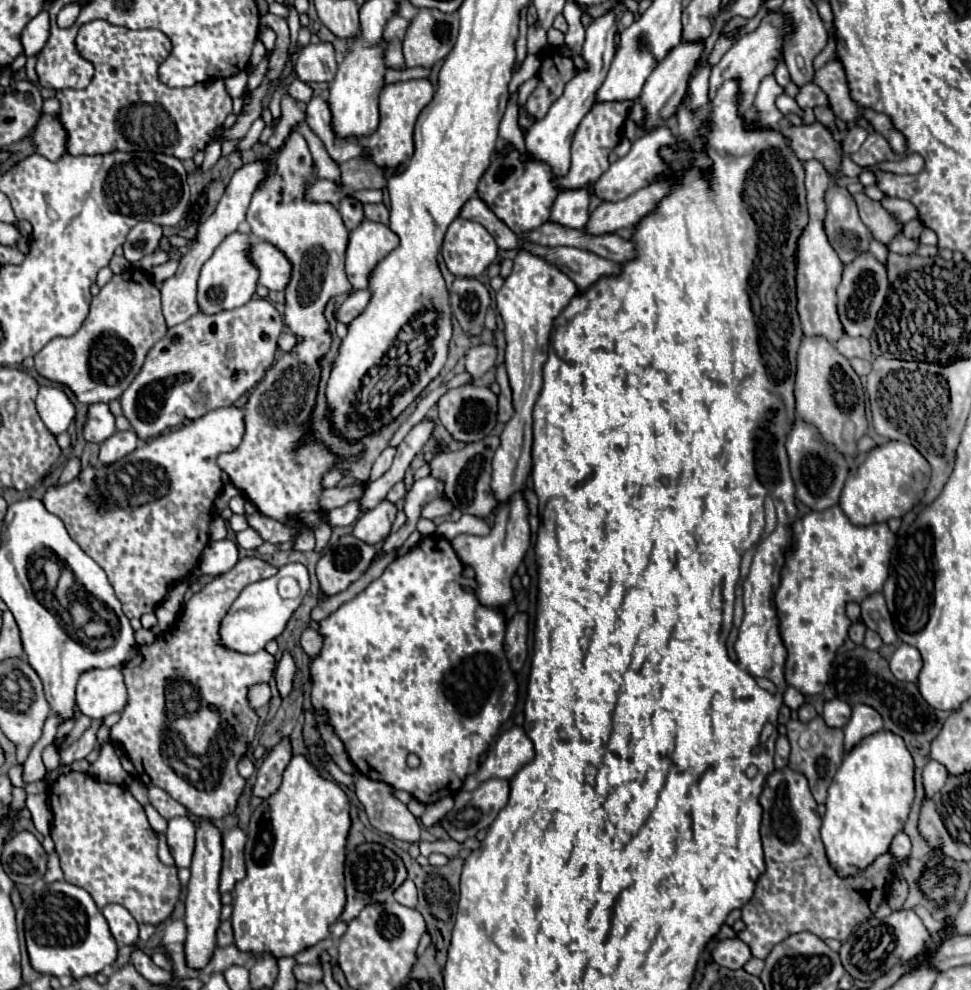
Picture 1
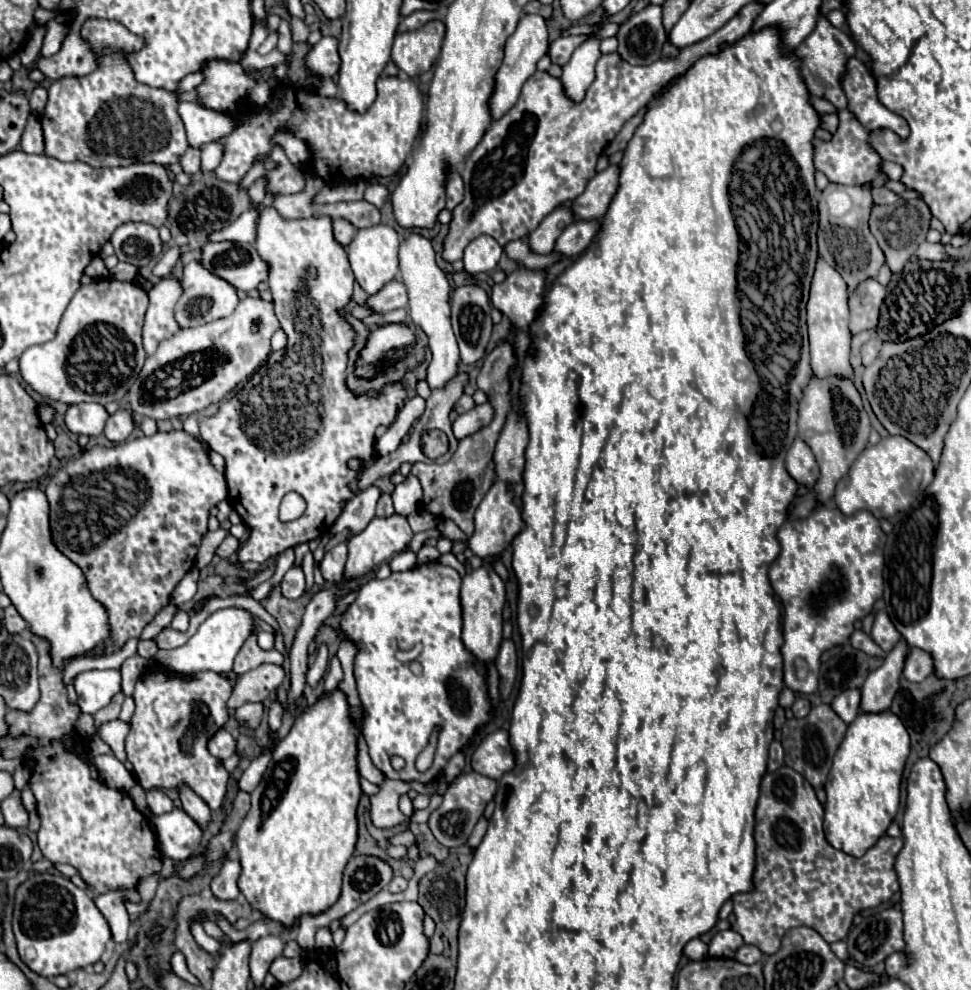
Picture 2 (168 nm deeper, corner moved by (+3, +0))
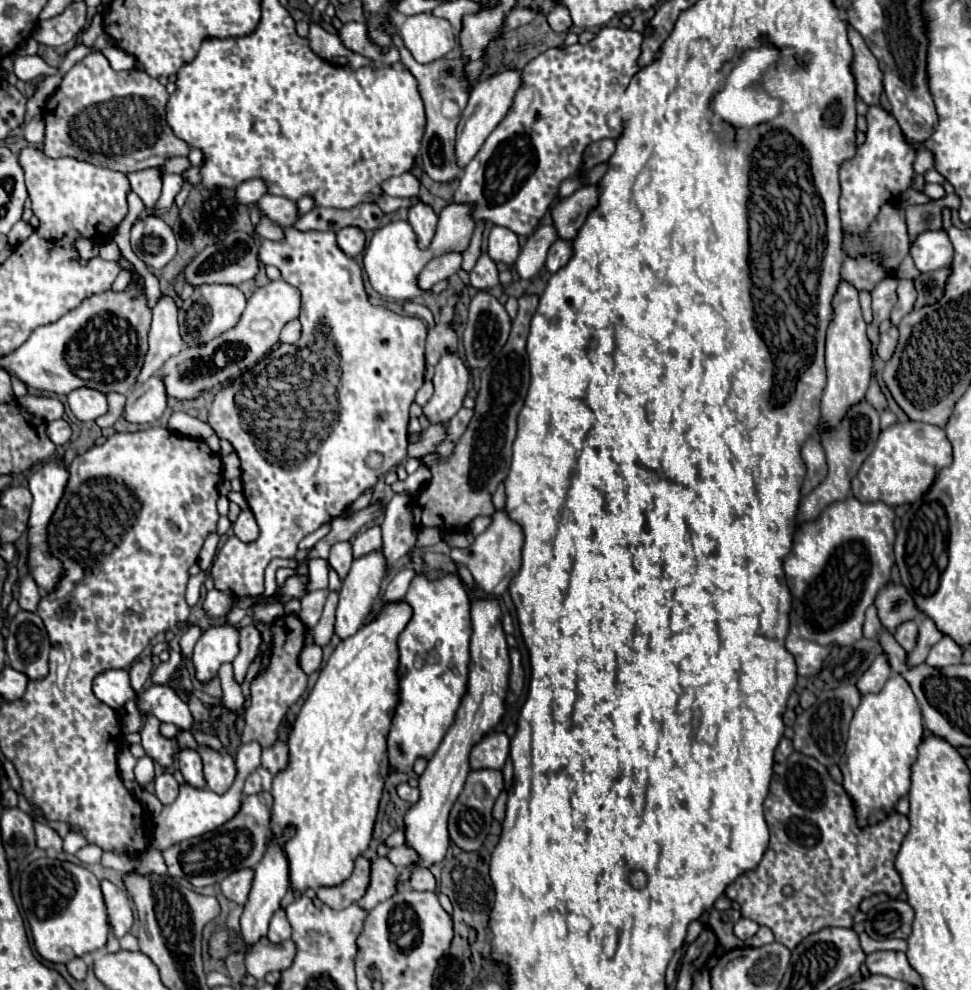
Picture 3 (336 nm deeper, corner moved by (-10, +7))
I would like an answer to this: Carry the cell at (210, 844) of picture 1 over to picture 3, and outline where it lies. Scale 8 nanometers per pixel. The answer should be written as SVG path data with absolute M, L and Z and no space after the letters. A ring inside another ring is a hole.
M192 749L180 751L178 769L182 771L182 775L184 775L184 779L190 787L194 787L194 789L204 789L206 787L206 779L202 775L202 761L200 761L196 751L192 751Z

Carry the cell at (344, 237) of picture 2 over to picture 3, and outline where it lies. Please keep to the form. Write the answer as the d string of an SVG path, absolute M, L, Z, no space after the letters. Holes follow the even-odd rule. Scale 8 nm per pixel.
M344 227L342 231L338 231L338 245L346 255L356 257L356 255L360 255L364 251L366 235L358 227Z

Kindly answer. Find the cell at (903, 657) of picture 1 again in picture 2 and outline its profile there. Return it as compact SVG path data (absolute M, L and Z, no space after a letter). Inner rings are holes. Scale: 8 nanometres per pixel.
M913 648L905 660L903 676L911 682L923 682L929 674L933 674L933 658L929 652L921 648Z

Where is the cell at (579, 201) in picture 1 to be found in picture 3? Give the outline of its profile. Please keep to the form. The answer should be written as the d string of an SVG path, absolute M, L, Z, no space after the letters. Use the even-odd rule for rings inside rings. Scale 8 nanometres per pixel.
M540 225L532 233L532 237L528 237L528 243L522 247L522 251L514 263L514 267L522 279L530 279L542 269L542 265L546 261L546 253L556 239L558 239L558 233L556 233L554 225Z

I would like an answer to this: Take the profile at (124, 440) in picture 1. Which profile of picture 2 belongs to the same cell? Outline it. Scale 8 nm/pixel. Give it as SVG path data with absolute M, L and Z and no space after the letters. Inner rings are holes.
M119 406L119 410L111 414L105 424L105 436L111 442L123 442L127 440L127 436L131 436L133 428L135 428L135 414L129 410L129 406Z

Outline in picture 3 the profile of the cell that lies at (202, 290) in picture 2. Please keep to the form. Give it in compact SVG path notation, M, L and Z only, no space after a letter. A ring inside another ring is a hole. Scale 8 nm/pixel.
M204 283L202 287L196 287L192 297L188 297L178 313L178 323L180 323L180 333L186 345L200 345L206 343L214 337L218 337L220 333L232 329L236 325L236 321L240 319L242 311L246 307L246 297L244 293L234 287L234 285L208 285Z

